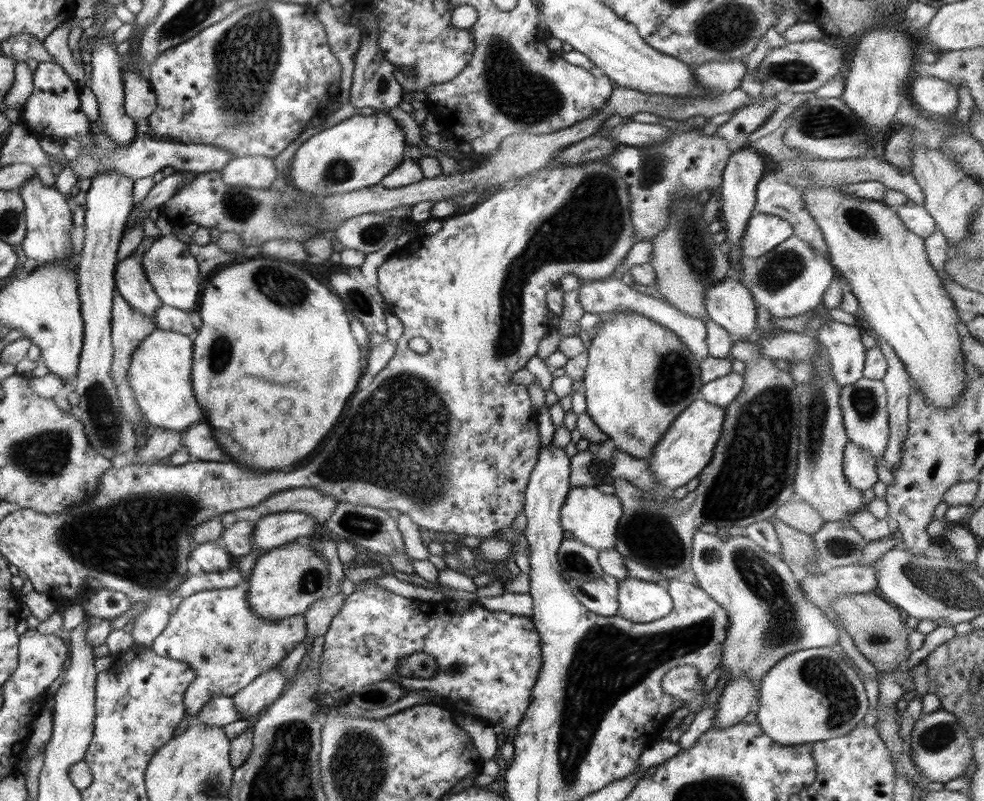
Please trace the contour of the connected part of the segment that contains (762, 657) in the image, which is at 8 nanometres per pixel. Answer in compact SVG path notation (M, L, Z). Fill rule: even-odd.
M698 531L695 533L694 540L693 540L693 550L691 553L691 564L690 564L691 572L694 572L694 574L696 575L696 578L698 580L698 584L700 585L699 587L702 588L702 590L706 591L720 606L722 606L722 608L728 613L728 616L729 616L728 633L726 633L726 641L724 641L724 644L723 644L723 655L722 655L720 667L722 667L723 671L728 670L728 672L730 672L730 676L731 676L730 681L732 679L735 679L736 677L739 677L740 675L747 676L753 682L754 688L757 690L757 698L758 698L758 692L760 690L759 686L761 685L762 677L766 676L766 673L779 660L782 660L782 658L784 658L785 656L788 656L789 654L792 654L793 652L801 651L802 649L822 648L822 647L831 647L832 648L832 646L837 644L838 640L840 640L840 638L838 637L838 629L836 629L836 627L834 627L834 625L832 625L832 622L827 620L827 618L825 617L825 611L822 608L815 606L815 604L813 604L813 602L811 602L811 600L807 599L807 596L804 594L804 591L801 589L800 583L796 582L796 580L792 576L792 572L791 572L790 568L785 564L785 560L782 560L780 557L774 556L772 554L768 554L768 552L764 552L764 550L762 550L762 549L763 548L760 548L754 541L750 540L750 538L746 538L745 535L740 535L740 536L729 535L726 539L721 540L718 536L716 536L714 534L704 534L704 532Z

